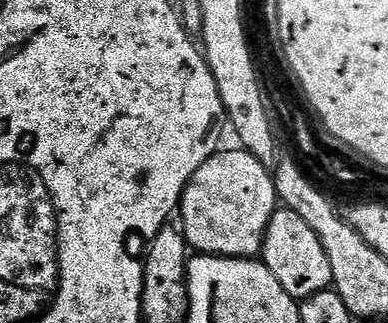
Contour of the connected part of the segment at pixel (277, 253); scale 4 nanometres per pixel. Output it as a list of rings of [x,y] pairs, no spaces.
[[[286,207],[276,208],[269,219],[269,227],[263,236],[261,260],[273,271],[277,283],[285,287],[290,297],[302,299],[309,295],[317,295],[317,291],[332,288],[333,267],[329,267],[329,255],[325,255],[325,247],[317,239],[317,233],[297,215],[297,211]]]

